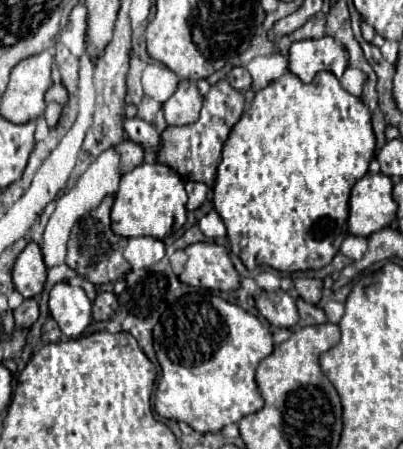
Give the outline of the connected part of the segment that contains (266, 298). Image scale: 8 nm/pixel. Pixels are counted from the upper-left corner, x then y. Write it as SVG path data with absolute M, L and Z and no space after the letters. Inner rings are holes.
M281 289L271 291L271 293L261 291L261 293L255 297L255 301L257 301L259 313L261 313L271 325L275 325L275 327L287 327L287 329L293 327L293 325L297 325L299 315L297 315L295 299L293 299L289 293L281 291Z

